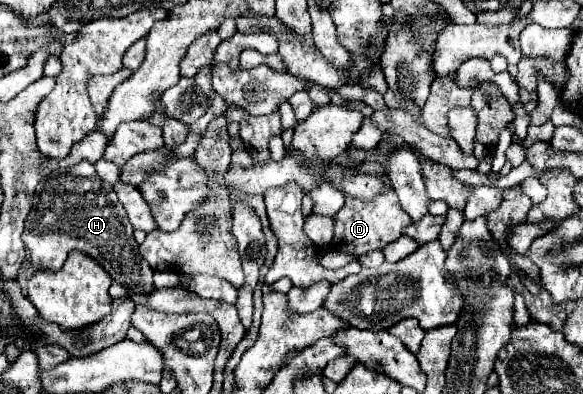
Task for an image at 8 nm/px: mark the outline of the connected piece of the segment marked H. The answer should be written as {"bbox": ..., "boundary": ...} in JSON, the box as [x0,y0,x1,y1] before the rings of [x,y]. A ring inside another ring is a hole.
{"bbox":[23,161,155,295],"boundary":[[[81,161],[69,169],[59,169],[59,171],[53,171],[51,175],[47,175],[39,189],[39,199],[43,199],[43,201],[35,201],[31,213],[25,219],[25,231],[23,231],[23,243],[29,249],[29,257],[31,257],[31,263],[35,269],[59,271],[59,267],[63,267],[63,263],[71,251],[81,251],[81,253],[93,257],[111,275],[113,281],[125,285],[131,293],[151,295],[155,291],[155,285],[153,285],[155,271],[139,255],[139,245],[133,239],[133,227],[127,219],[127,213],[125,213],[123,205],[119,203],[113,185],[105,183],[97,175],[97,171],[91,163]]]}

